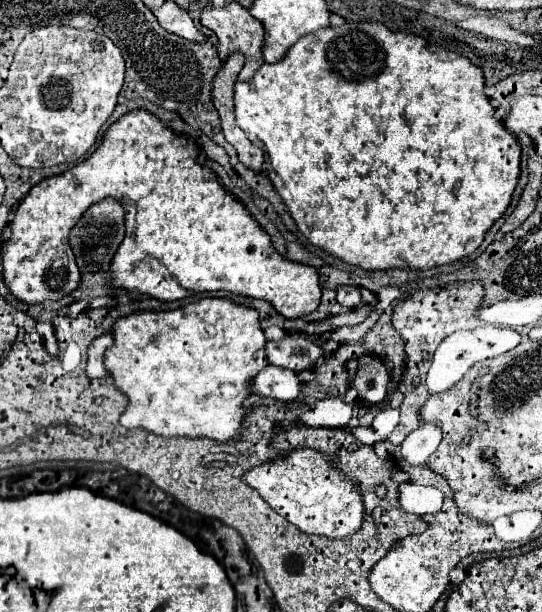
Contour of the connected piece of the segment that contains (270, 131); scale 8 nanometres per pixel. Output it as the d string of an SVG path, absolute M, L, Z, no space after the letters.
M360 20L360 22L346 22L342 26L328 26L328 28L320 28L312 34L306 34L302 36L288 52L286 56L280 60L280 62L274 62L274 64L262 64L256 74L248 80L248 82L236 82L234 84L234 114L236 114L236 124L240 130L244 130L244 134L248 134L248 138L262 146L264 148L264 172L268 174L268 178L272 180L272 186L276 188L276 192L282 196L284 204L290 208L290 214L292 218L296 220L300 232L318 248L334 254L336 258L348 262L348 264L354 264L354 266L360 266L364 270L386 270L386 268L434 268L434 266L442 266L442 264L448 264L448 262L454 262L454 260L460 260L460 258L466 258L470 256L484 240L488 228L504 214L504 210L510 206L510 200L512 200L512 192L516 188L516 182L518 182L518 176L520 176L520 144L516 138L512 138L512 134L508 134L508 130L504 130L502 122L494 116L494 108L490 106L488 98L484 96L484 74L478 66L474 66L466 56L460 56L452 50L440 50L436 46L428 46L424 38L416 36L416 34L410 34L410 32L392 32L388 30L384 24L380 22L372 22L372 20Z

